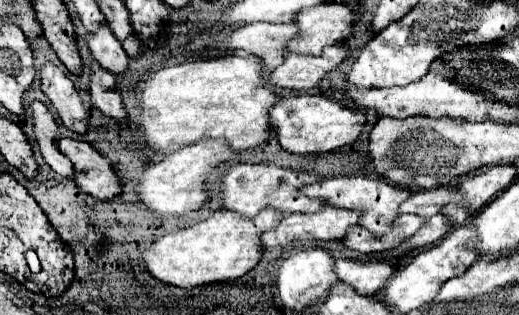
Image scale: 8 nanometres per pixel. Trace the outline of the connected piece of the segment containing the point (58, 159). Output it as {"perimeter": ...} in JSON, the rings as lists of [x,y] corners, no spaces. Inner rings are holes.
{"perimeter":[[[32,102],[32,114],[34,114],[36,140],[38,140],[38,146],[40,146],[40,152],[42,152],[44,160],[46,160],[46,164],[54,172],[72,178],[74,176],[74,166],[60,152],[60,148],[56,144],[58,138],[60,138],[60,132],[58,132],[58,124],[56,124],[52,112],[42,102]]]}

